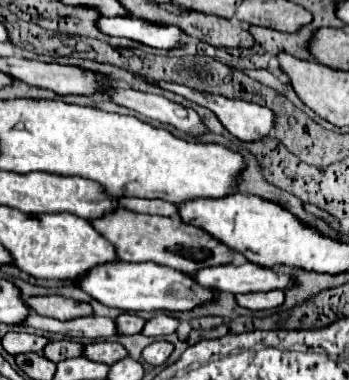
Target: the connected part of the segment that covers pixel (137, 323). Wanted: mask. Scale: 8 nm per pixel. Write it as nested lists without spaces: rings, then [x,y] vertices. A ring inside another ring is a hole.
[[[120,314],[116,320],[116,328],[118,328],[118,334],[120,336],[130,336],[130,334],[138,334],[138,332],[142,332],[142,328],[144,328],[144,320],[140,318],[140,316],[136,316],[136,314]]]

